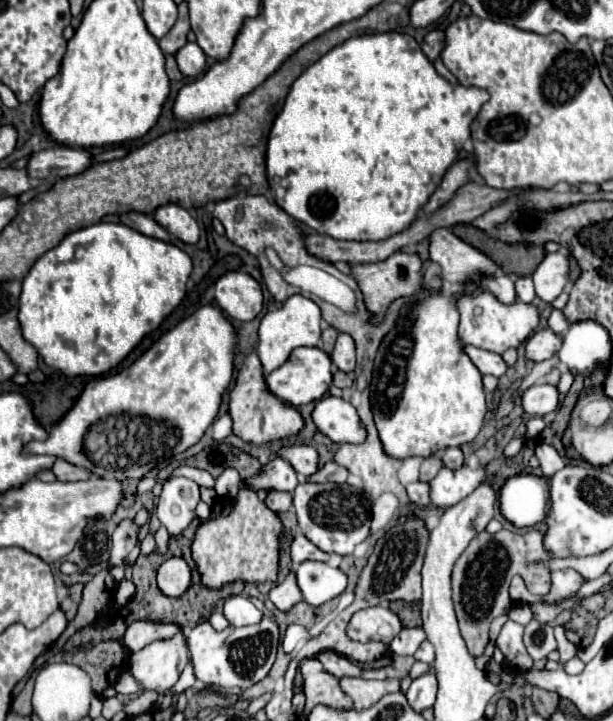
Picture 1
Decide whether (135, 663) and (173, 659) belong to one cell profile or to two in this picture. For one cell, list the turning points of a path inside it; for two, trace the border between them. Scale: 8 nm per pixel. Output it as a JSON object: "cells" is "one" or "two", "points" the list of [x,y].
{"cells":"one","points":[[154,661]]}

